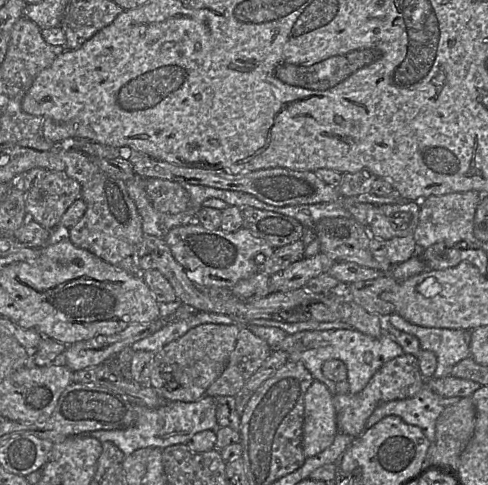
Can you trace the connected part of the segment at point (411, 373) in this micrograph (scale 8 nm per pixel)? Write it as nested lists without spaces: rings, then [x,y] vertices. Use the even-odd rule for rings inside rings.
[[[403,353],[386,363],[372,376],[365,388],[356,394],[335,394],[332,398],[336,412],[338,432],[352,438],[360,436],[366,429],[366,422],[373,411],[382,403],[413,397],[424,386],[417,357]]]

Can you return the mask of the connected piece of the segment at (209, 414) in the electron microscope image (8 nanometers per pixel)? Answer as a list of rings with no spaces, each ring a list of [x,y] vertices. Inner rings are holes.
[[[204,395],[195,402],[167,401],[158,408],[148,408],[134,405],[135,422],[126,429],[99,430],[83,433],[98,439],[109,441],[116,445],[125,456],[140,448],[164,449],[175,444],[186,444],[196,433],[218,428],[216,419],[216,397]]]

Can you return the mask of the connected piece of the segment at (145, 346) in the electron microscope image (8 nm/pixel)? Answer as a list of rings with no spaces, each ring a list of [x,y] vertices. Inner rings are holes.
[[[181,304],[165,325],[152,335],[134,342],[130,347],[135,351],[155,353],[166,344],[179,339],[191,328],[205,323],[231,325],[236,320],[229,315],[213,312],[199,311],[195,308]]]

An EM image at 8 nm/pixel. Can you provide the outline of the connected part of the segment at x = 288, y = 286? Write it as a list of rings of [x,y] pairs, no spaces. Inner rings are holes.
[[[322,252],[310,258],[304,257],[276,274],[271,275],[269,279],[269,292],[300,289],[310,279],[326,273],[334,263],[333,259]]]

